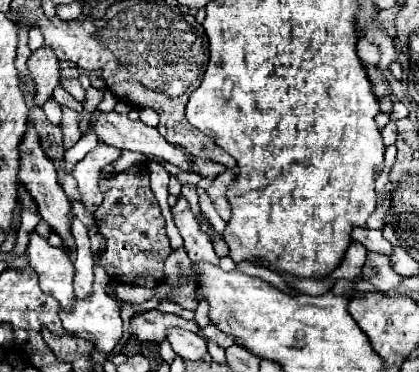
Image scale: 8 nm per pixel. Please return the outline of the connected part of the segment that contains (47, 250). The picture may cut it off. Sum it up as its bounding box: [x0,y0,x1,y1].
[27,233,75,311]

